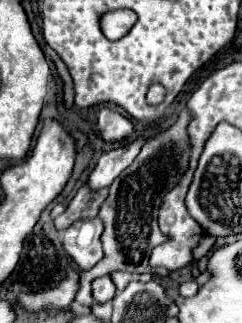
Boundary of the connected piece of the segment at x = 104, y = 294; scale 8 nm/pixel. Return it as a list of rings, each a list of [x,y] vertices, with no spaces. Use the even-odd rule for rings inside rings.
[[[101,276],[93,280],[93,298],[95,302],[109,302],[115,296],[115,284],[109,276]]]

